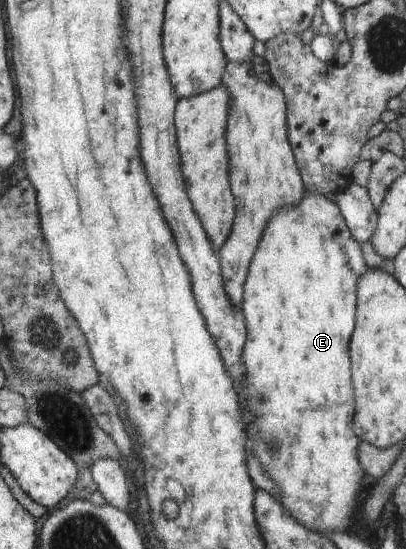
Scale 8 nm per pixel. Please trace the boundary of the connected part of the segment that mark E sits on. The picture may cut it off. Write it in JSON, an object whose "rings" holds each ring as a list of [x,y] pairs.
{"rings":[[[305,189],[304,197],[294,206],[283,206],[269,218],[269,227],[265,227],[265,239],[261,240],[261,251],[257,251],[257,259],[253,259],[253,267],[248,267],[249,283],[244,283],[245,303],[241,302],[241,309],[246,321],[248,341],[245,343],[242,362],[246,367],[246,383],[244,398],[248,408],[254,413],[254,421],[248,427],[248,441],[252,445],[254,454],[263,463],[266,474],[279,486],[279,501],[290,514],[305,527],[313,529],[331,529],[331,531],[344,532],[351,521],[353,507],[357,503],[357,495],[361,489],[363,470],[359,455],[360,439],[351,429],[353,419],[353,385],[351,385],[351,369],[349,369],[349,339],[355,325],[355,291],[359,278],[367,273],[365,259],[361,253],[361,245],[349,231],[348,224],[343,221],[340,207],[319,192]]]}

